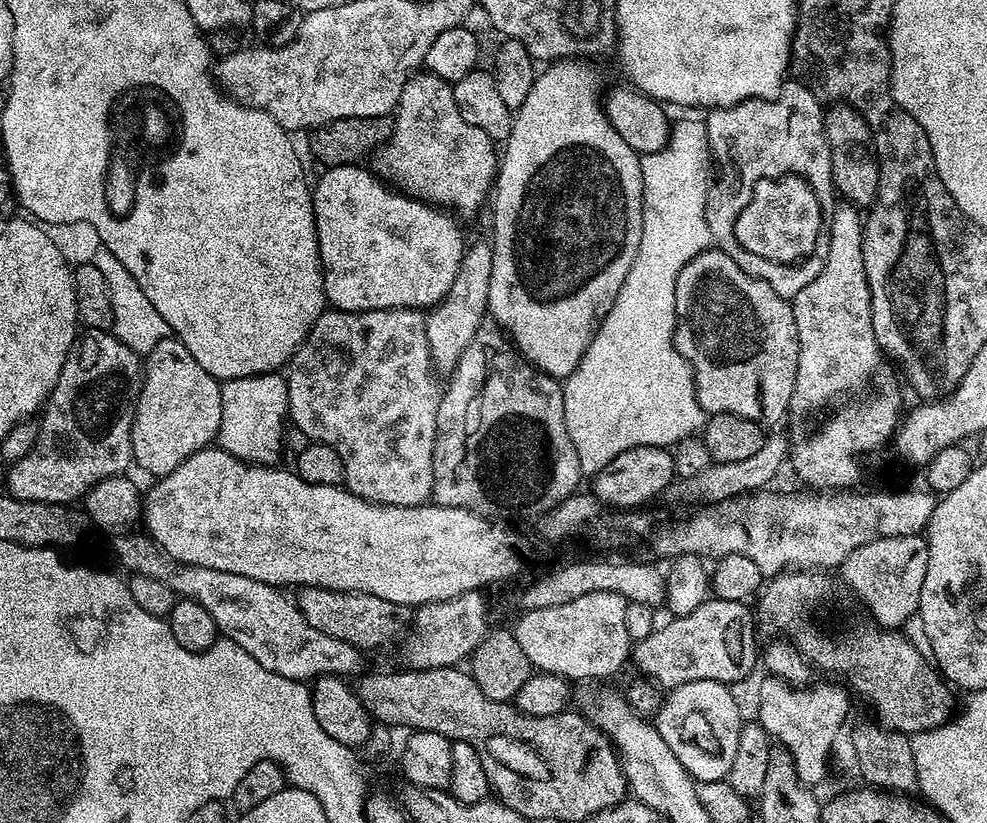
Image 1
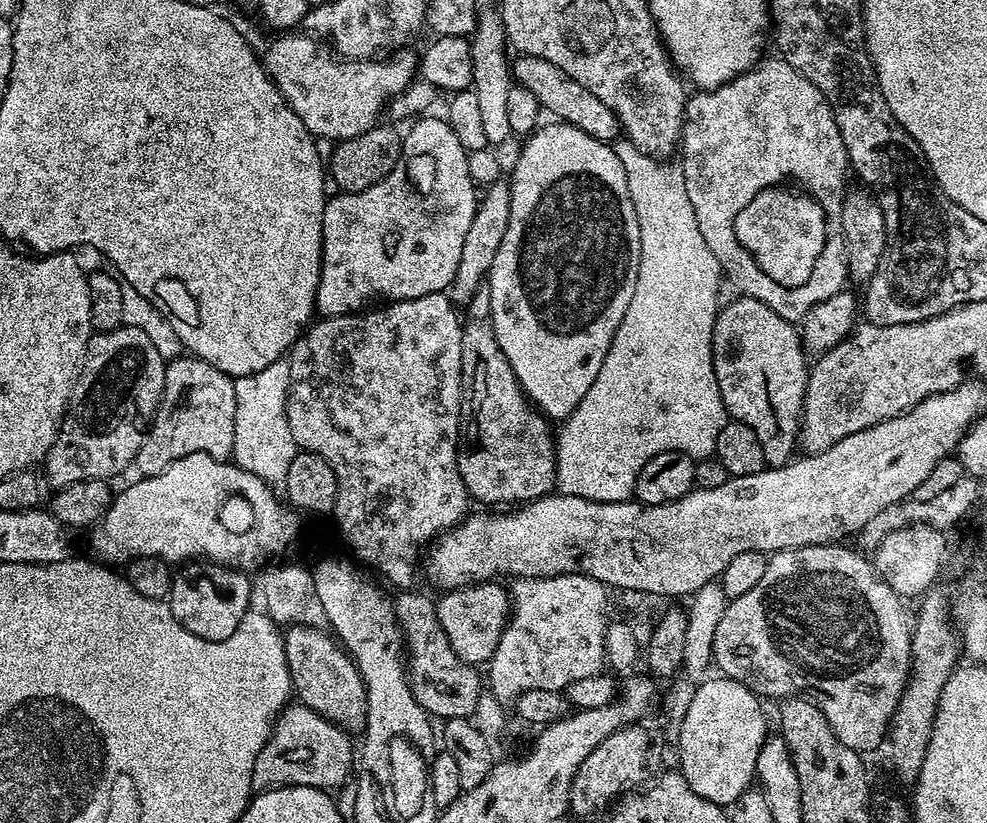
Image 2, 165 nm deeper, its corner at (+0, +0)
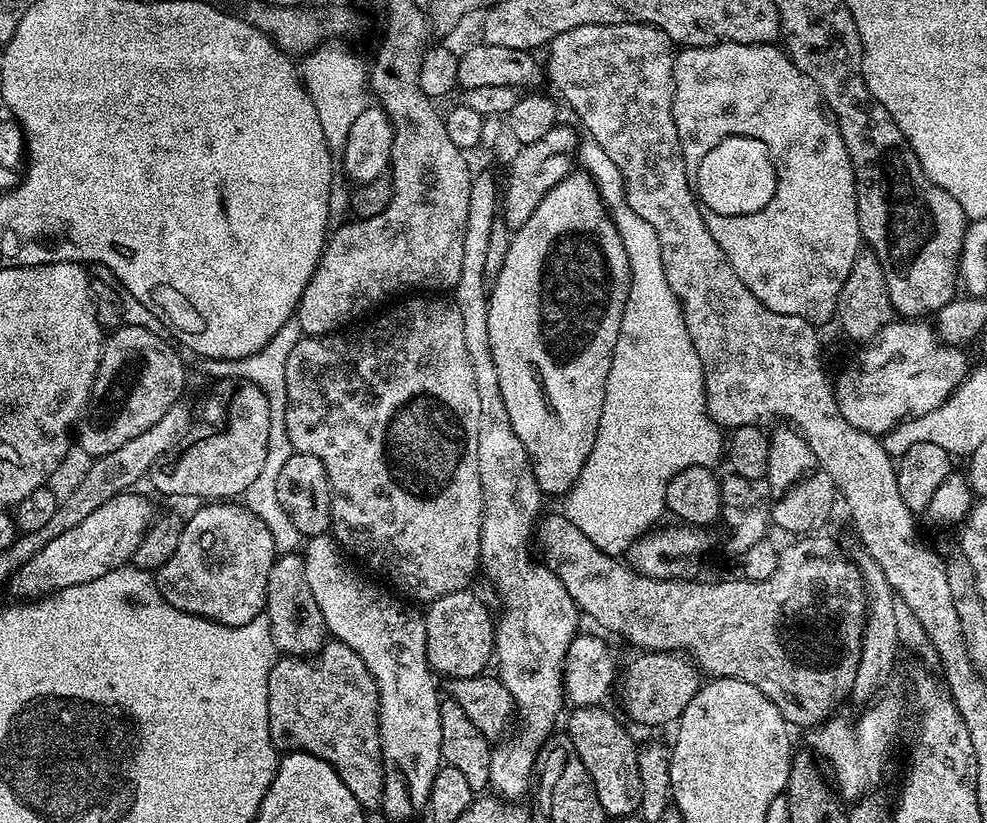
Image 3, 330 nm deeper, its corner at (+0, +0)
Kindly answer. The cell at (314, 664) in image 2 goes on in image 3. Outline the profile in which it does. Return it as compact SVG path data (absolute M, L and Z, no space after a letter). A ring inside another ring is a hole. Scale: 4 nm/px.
M296 552L279 555L267 576L264 615L268 620L273 649L290 658L308 658L322 649L328 638L321 608L305 580L303 557Z

